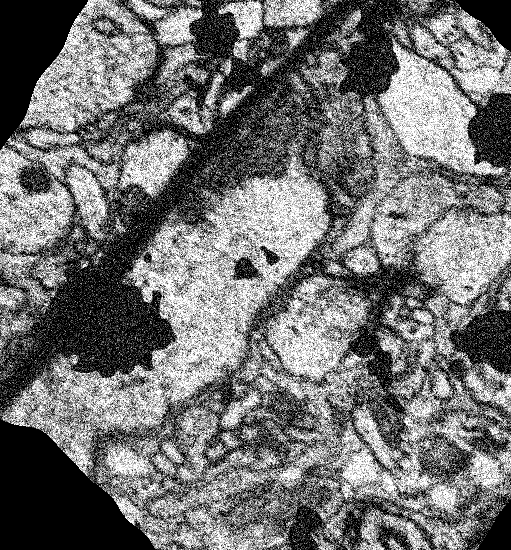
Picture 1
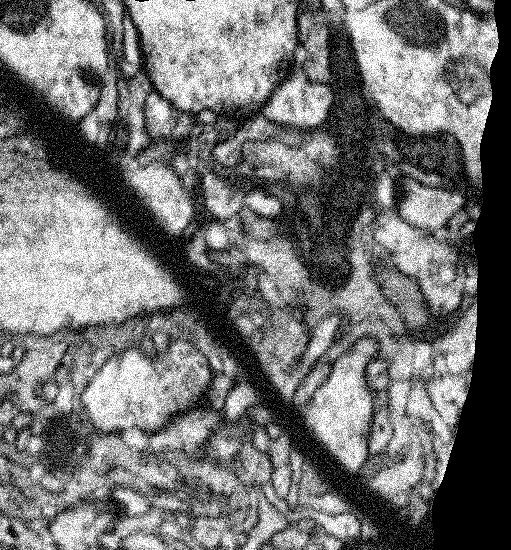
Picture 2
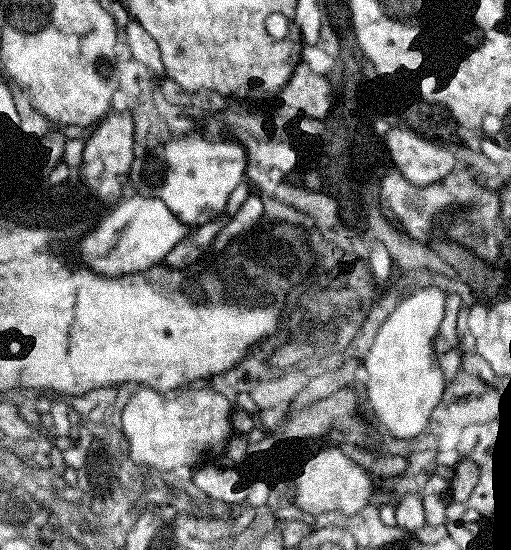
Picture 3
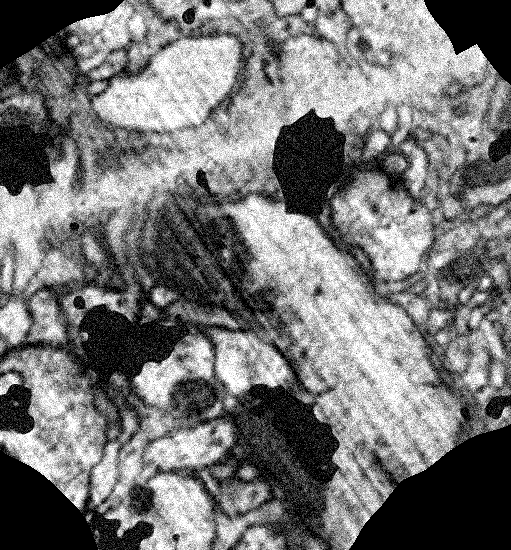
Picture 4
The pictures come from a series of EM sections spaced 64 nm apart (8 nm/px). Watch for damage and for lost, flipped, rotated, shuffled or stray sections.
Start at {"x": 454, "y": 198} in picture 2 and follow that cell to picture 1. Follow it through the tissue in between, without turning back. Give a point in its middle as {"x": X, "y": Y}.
{"x": 303, "y": 6}

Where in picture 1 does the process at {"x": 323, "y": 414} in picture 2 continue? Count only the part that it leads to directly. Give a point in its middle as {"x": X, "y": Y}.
{"x": 440, "y": 123}

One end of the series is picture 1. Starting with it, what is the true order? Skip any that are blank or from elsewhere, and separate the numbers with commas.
1, 4, 3, 2

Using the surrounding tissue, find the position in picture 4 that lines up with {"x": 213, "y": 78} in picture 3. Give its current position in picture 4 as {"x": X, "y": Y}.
{"x": 89, "y": 403}

